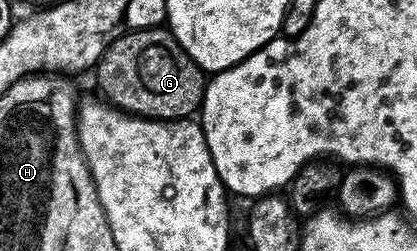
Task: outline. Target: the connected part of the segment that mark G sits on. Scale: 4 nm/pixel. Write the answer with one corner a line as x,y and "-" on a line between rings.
169,28
137,29
116,39
106,48
106,53
98,60
96,74
101,96
109,104
135,117
153,117
156,121
176,121
190,119
201,110
202,97
206,93
207,74
180,47

